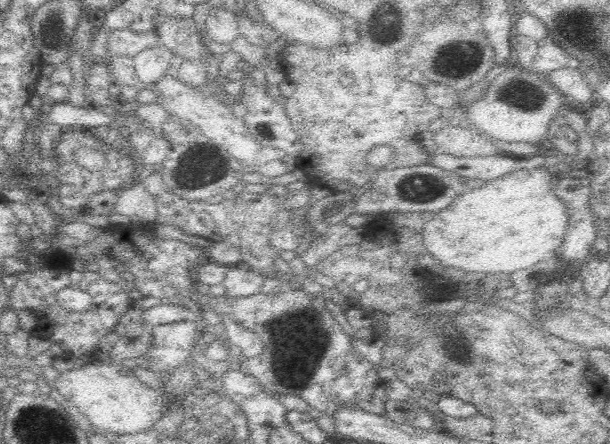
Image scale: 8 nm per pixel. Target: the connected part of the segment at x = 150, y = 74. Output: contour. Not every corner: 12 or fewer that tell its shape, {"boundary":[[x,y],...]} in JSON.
{"boundary":[[162,45],[131,59],[146,89],[168,74],[175,54]]}

